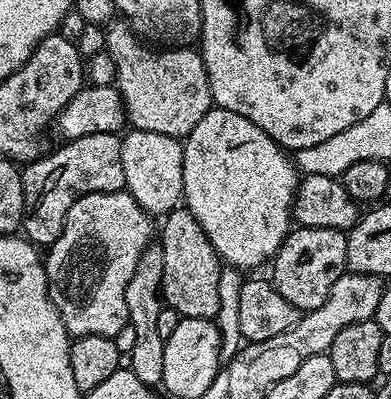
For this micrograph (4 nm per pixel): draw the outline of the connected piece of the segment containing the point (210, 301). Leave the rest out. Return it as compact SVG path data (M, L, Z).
M174 209L164 218L163 223L165 226L159 229L159 244L165 264L162 281L164 304L181 317L216 318L219 311L219 275L223 268L221 258L211 247L195 215L191 215L188 209Z

